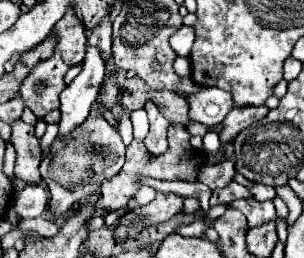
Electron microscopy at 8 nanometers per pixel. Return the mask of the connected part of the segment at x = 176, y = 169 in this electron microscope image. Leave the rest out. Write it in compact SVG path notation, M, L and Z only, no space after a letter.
M170 124L168 128L168 142L170 142L170 150L162 156L154 156L146 150L142 140L132 140L132 144L126 148L126 164L122 166L120 174L116 174L112 180L104 182L100 186L100 202L104 210L116 212L124 206L130 204L130 200L134 200L134 194L140 190L140 180L142 178L156 178L156 180L186 180L186 182L194 182L198 178L200 166L204 164L204 156L200 152L196 152L190 146L190 132L184 124Z

